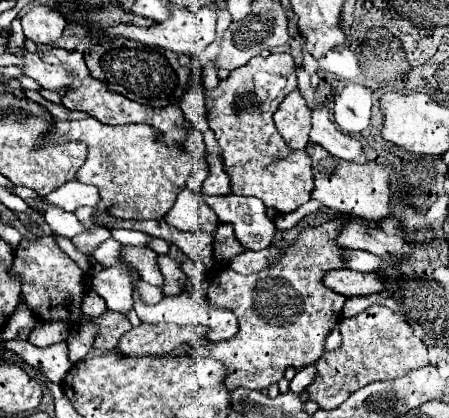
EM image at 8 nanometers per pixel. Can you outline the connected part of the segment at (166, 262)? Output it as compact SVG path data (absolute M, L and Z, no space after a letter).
M160 254L158 256L158 266L160 266L162 274L164 274L164 296L176 294L178 292L176 284L180 284L180 292L182 292L184 284L186 284L186 274L182 272L180 262L170 258L168 254Z

